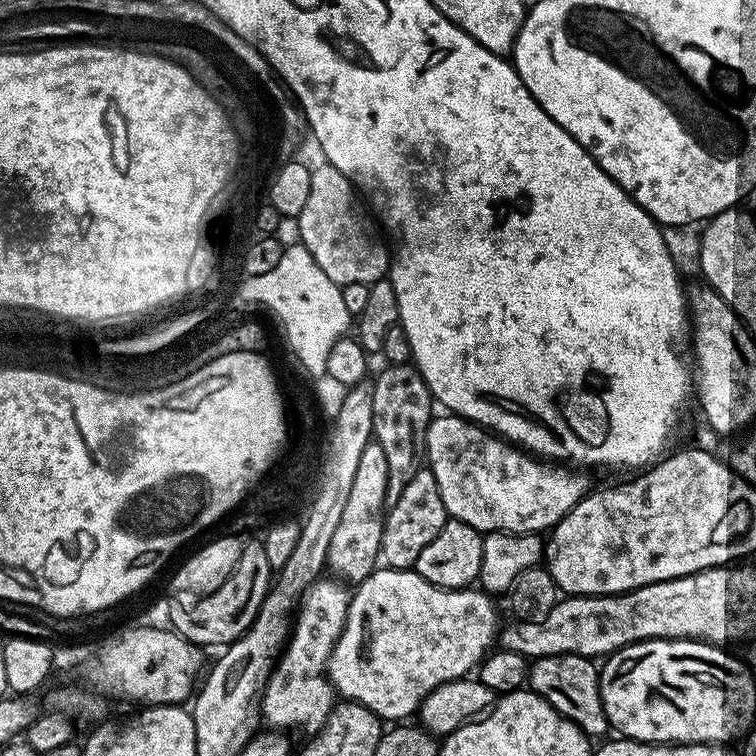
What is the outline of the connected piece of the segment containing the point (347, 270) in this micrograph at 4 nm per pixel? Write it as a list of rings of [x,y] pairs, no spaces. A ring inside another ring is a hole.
[[[320,162],[320,165],[312,168],[310,195],[298,217],[298,240],[306,250],[310,250],[310,254],[314,254],[314,262],[322,266],[330,282],[341,286],[350,282],[369,285],[376,280],[385,279],[390,267],[389,245],[382,239],[373,217],[364,213],[365,205],[362,200],[360,205],[359,199],[361,197],[357,189],[353,188],[352,183],[333,164]]]

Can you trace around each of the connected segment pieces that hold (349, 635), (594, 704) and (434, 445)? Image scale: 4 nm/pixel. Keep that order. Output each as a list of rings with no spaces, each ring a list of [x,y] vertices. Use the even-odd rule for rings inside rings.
[[[380,566],[377,567],[376,571],[369,574],[365,580],[359,581],[359,583],[355,585],[355,588],[348,601],[346,626],[334,646],[332,657],[328,660],[328,681],[344,700],[353,700],[362,706],[366,706],[366,710],[370,710],[375,716],[379,716],[381,721],[404,722],[407,721],[404,720],[407,716],[415,717],[417,713],[419,713],[421,702],[426,699],[434,689],[438,686],[442,686],[446,682],[465,679],[465,677],[471,673],[468,671],[470,671],[472,667],[473,671],[473,669],[483,661],[484,657],[493,651],[494,645],[497,643],[498,633],[502,627],[502,619],[500,620],[499,614],[496,613],[496,604],[492,601],[495,599],[479,587],[439,588],[430,582],[426,582],[426,578],[422,578],[414,570]]]
[[[562,654],[561,656],[547,656],[541,660],[531,661],[528,669],[527,687],[537,692],[558,714],[570,718],[589,738],[597,738],[604,731],[609,731],[610,725],[600,697],[600,674],[589,657]]]
[[[433,415],[422,435],[422,452],[426,457],[427,471],[432,472],[434,482],[438,482],[438,494],[442,494],[442,506],[446,506],[449,517],[458,522],[466,522],[466,526],[474,526],[474,530],[478,530],[481,534],[490,532],[547,533],[555,528],[561,518],[590,491],[588,480],[584,477],[587,475],[583,471],[545,462],[521,450],[517,445],[501,440],[487,428],[471,424],[469,420],[464,420],[460,416]]]

